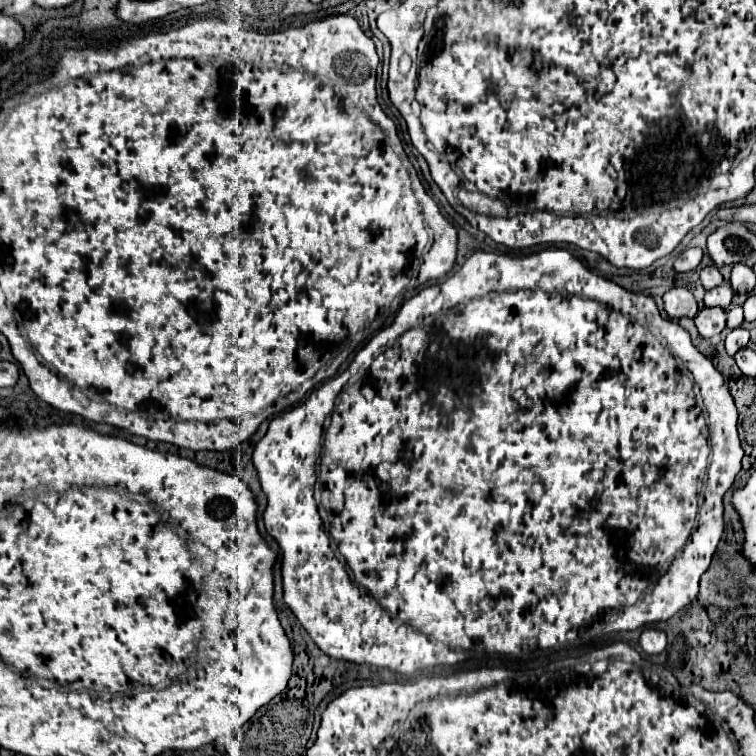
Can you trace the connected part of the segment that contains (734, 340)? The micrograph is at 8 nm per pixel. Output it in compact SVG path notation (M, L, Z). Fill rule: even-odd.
M742 327L732 329L728 333L728 337L726 337L726 351L728 351L728 355L736 355L738 349L742 349L742 347L748 345L748 339L750 339L748 329L742 329Z

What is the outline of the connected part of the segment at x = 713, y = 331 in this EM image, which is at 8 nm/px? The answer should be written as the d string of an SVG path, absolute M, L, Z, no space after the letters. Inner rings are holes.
M710 307L710 309L702 309L694 317L694 321L696 321L698 333L704 339L708 339L708 337L714 337L714 335L722 333L722 329L726 327L726 313L720 307Z

